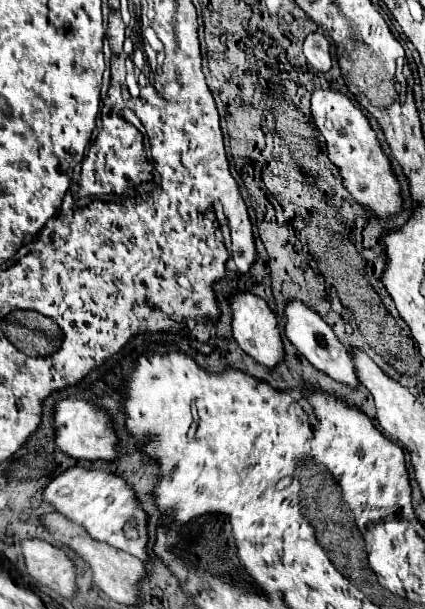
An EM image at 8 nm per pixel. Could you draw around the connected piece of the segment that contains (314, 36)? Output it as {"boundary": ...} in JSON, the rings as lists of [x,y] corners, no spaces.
{"boundary":[[[310,33],[304,41],[304,55],[308,63],[318,69],[318,71],[328,71],[332,61],[330,61],[330,45],[328,39],[320,33]]]}

